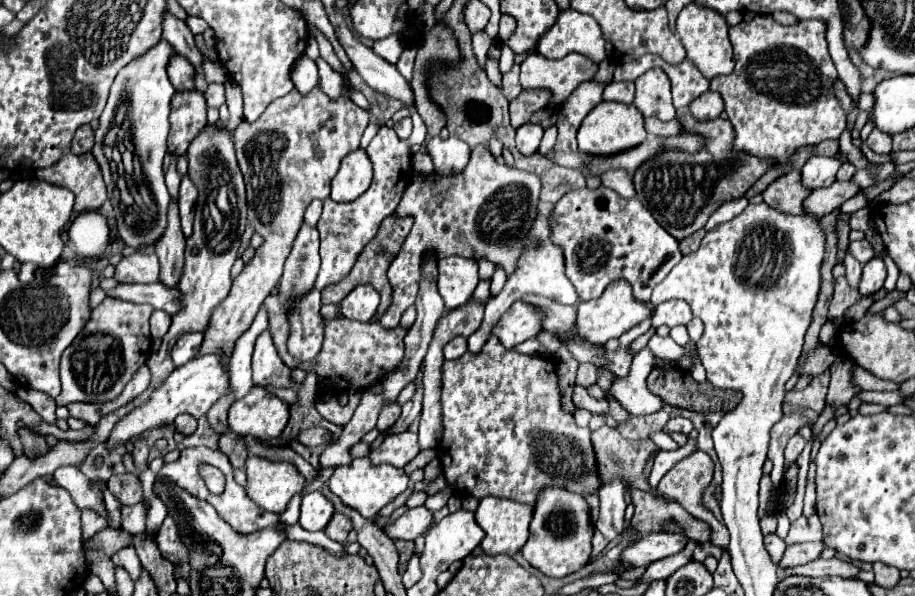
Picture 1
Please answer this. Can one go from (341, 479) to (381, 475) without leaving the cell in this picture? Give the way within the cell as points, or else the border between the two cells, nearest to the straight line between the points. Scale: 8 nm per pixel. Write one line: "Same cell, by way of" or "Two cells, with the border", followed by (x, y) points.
Same cell, by way of (344, 479)

